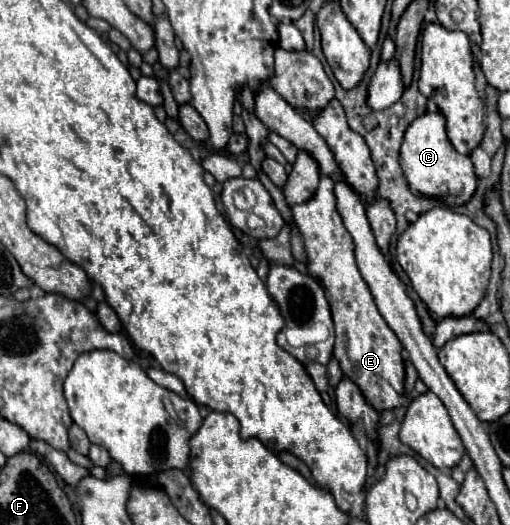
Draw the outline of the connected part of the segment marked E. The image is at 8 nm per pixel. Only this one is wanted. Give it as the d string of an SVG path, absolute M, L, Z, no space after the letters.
M321 176L315 196L305 204L293 206L293 218L305 240L305 252L309 258L307 270L313 278L321 278L325 284L325 296L329 300L331 316L335 322L333 356L339 360L343 374L361 388L363 396L377 412L403 406L407 402L403 394L403 346L379 314L373 294L359 274L353 254L353 238L343 226L341 214L337 210L333 178Z

